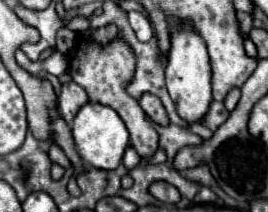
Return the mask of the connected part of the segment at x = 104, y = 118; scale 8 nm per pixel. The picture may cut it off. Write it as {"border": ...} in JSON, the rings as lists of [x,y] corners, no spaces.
{"border":[[[89,102],[77,112],[73,120],[73,140],[85,164],[99,170],[115,170],[121,164],[125,148],[129,146],[129,132],[113,108],[107,108],[97,102]]]}

